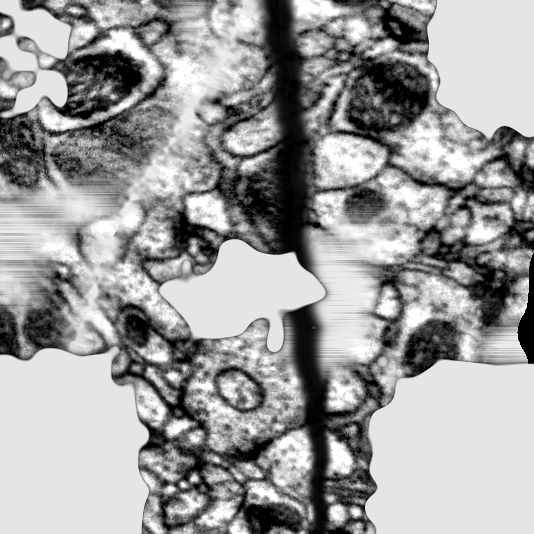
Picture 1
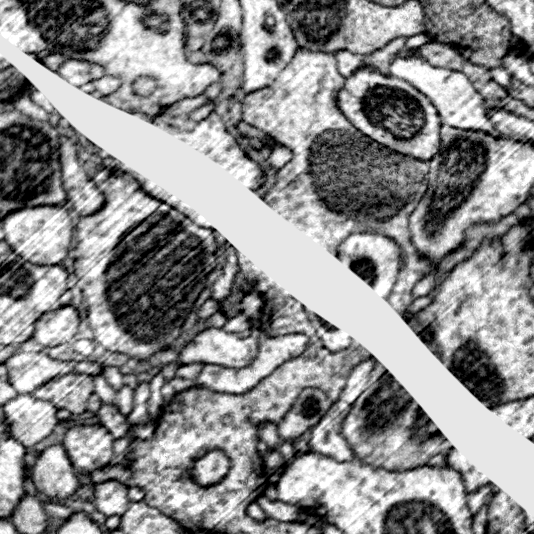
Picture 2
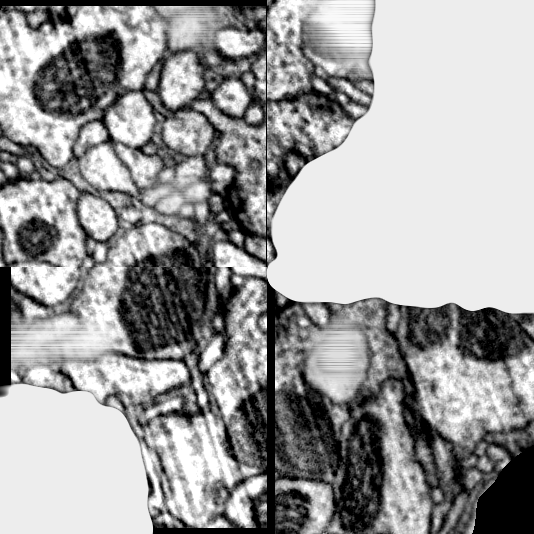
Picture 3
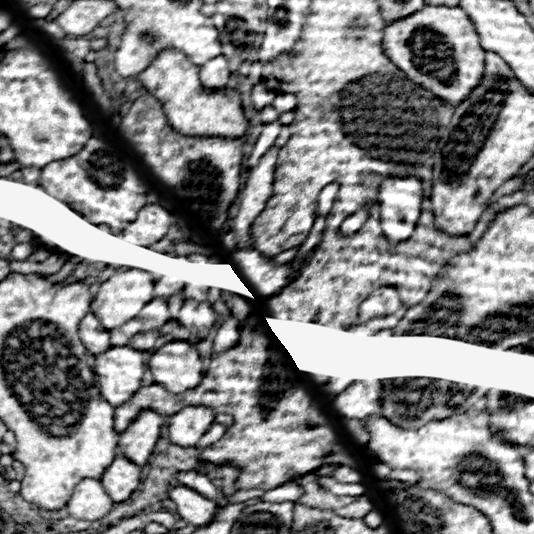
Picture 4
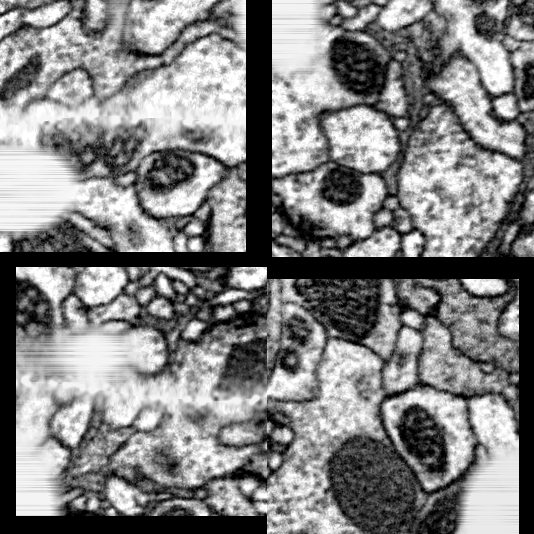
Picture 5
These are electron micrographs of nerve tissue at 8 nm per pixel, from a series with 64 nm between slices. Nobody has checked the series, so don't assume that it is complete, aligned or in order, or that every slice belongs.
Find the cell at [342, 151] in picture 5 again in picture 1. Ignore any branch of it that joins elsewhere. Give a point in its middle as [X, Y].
[343, 161]

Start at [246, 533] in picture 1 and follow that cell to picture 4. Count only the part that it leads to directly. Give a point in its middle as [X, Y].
[260, 529]

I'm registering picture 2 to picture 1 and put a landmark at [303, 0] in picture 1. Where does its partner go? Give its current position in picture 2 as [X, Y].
[124, 40]

